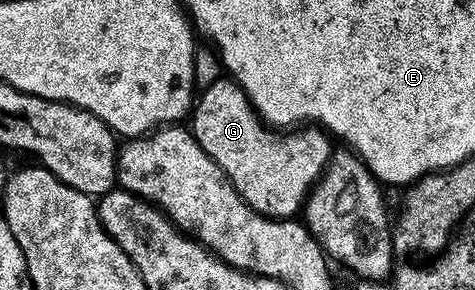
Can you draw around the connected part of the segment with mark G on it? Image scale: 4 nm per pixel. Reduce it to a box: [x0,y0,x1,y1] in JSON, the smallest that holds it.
[189,76,333,219]

